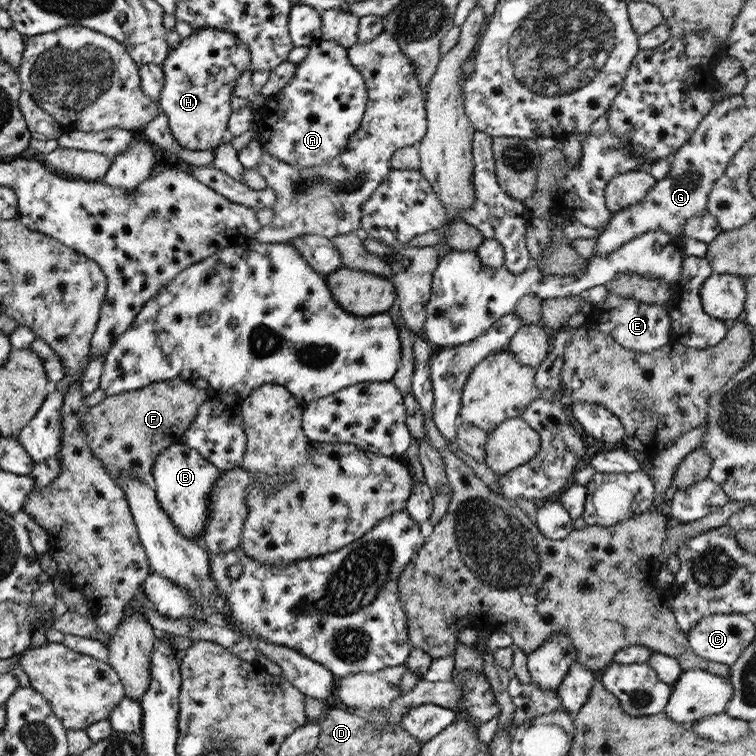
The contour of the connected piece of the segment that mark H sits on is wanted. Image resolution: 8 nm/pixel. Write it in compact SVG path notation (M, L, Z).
M210 27L194 29L191 36L183 38L175 48L170 48L163 65L164 85L158 103L168 117L168 128L172 136L188 150L210 150L218 147L224 137L228 136L228 121L233 113L230 107L232 90L242 72L250 69L251 52L248 46L227 30Z

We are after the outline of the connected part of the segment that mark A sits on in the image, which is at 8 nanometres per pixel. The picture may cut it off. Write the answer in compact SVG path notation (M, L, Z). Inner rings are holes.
M322 39L310 46L288 85L259 107L262 121L258 139L263 150L302 170L322 166L347 148L351 136L359 129L368 102L364 78L352 65L347 49L337 42Z

